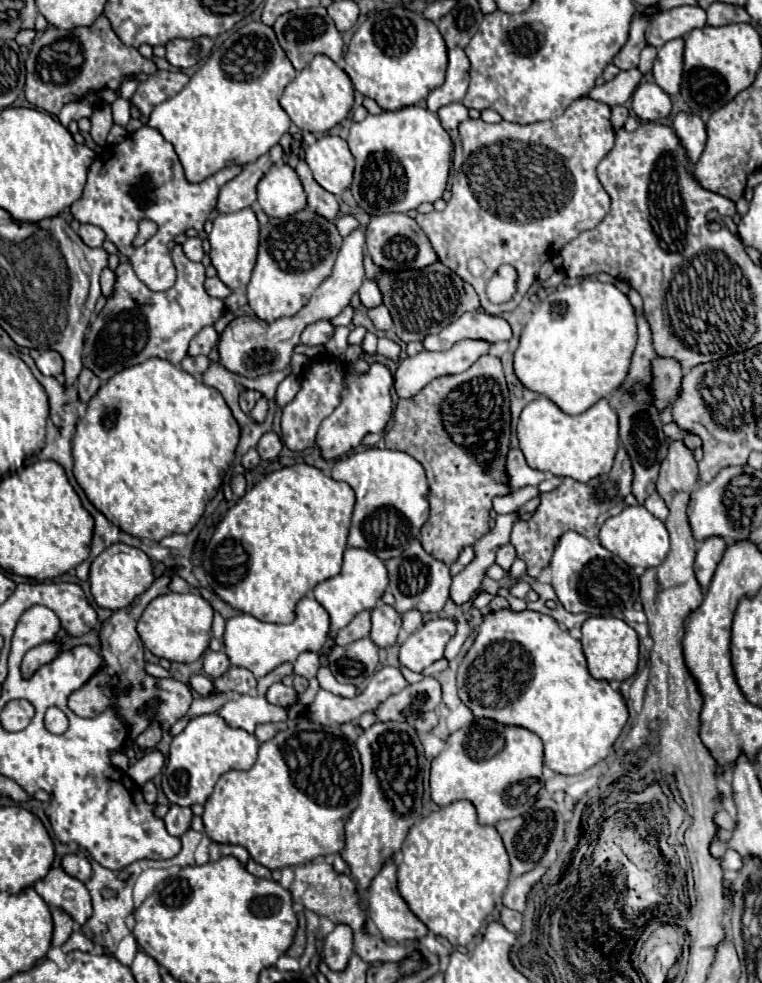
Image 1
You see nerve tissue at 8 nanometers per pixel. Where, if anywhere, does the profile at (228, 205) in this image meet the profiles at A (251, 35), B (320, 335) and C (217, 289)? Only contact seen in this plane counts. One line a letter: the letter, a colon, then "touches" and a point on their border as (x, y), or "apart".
A: touches (261, 155)
B: apart
C: apart

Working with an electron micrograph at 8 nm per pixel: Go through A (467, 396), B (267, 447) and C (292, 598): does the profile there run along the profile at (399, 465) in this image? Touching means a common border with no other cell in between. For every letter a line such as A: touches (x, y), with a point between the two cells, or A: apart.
A: touches (426, 481)
B: apart
C: touches (353, 507)

